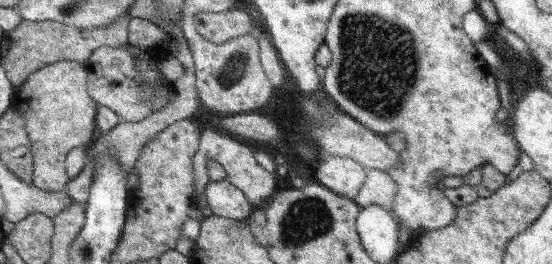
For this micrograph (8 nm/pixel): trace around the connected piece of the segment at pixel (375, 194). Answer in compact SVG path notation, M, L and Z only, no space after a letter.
M367 169L363 187L353 200L361 208L375 204L391 211L397 188L398 185L386 171Z

